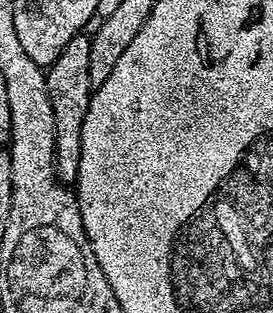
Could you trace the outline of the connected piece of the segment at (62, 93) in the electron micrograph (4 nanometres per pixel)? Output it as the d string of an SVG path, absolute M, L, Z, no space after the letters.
M87 33L76 34L47 67L48 95L54 108L54 128L56 129L56 179L65 184L75 183L78 176L78 160L82 156L82 122L86 120L86 108L94 87L90 84L90 44Z

